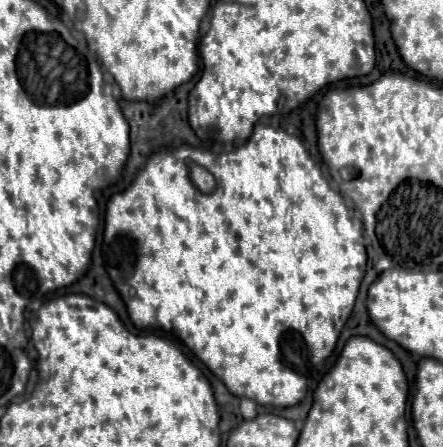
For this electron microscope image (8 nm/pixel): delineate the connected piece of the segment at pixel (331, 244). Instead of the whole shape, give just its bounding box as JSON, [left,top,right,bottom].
[102,124,368,408]

